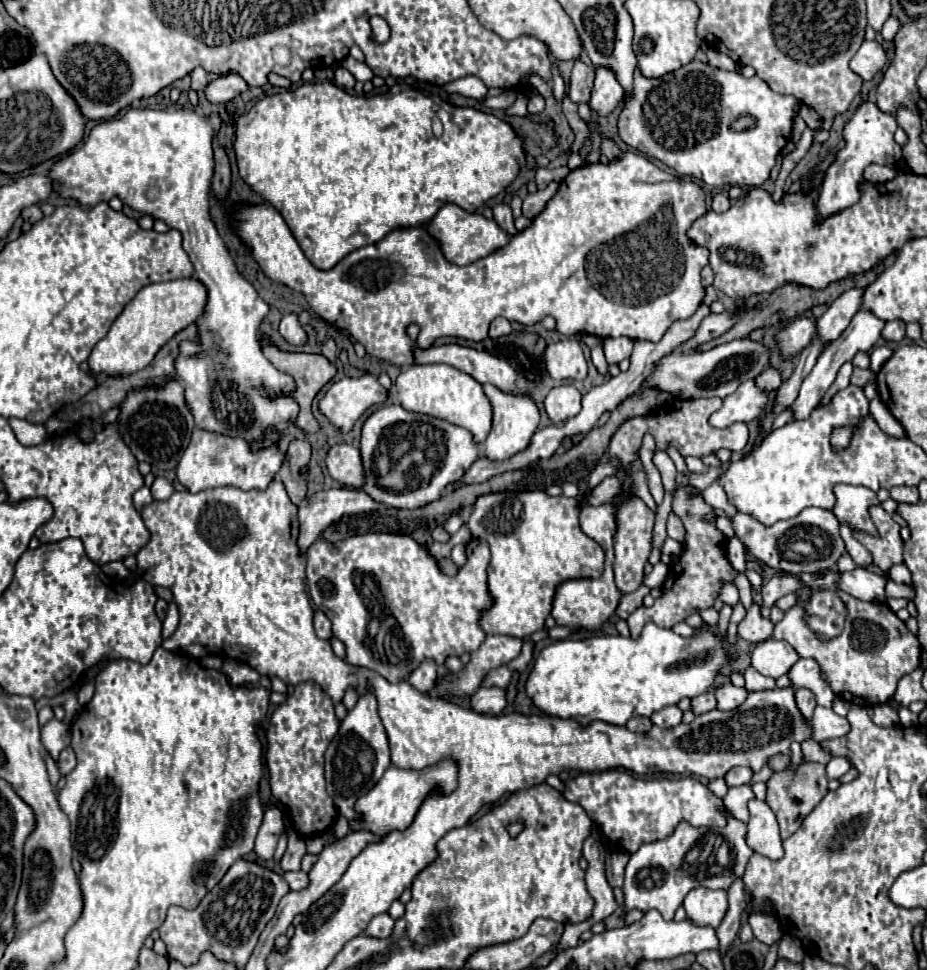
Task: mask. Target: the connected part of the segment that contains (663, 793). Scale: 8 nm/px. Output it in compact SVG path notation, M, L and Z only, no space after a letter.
M608 769L580 773L564 781L560 793L566 801L582 805L602 835L628 853L634 853L642 843L668 839L680 821L688 821L694 827L724 827L728 823L722 799L696 777L644 779L624 769Z

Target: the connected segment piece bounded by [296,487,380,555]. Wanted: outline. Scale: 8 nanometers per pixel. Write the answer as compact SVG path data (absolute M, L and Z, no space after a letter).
M330 489L318 491L312 497L306 497L298 505L298 555L304 555L306 549L324 533L328 525L338 521L342 515L358 515L378 509L366 493L358 489Z

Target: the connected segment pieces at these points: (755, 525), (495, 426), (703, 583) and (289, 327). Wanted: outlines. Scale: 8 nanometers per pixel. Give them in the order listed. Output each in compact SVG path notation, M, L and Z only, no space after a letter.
M810 507L792 519L778 521L772 527L764 527L758 521L752 521L752 517L744 517L744 513L736 513L732 517L732 529L742 541L744 553L750 559L776 571L780 569L786 573L814 573L826 567L834 567L838 557L846 553L844 541L838 531L838 521L828 509Z
M484 385L484 393L492 403L492 429L484 441L484 457L490 461L506 461L512 455L524 451L530 445L532 435L538 429L540 413L532 401L532 397L524 395L508 395L494 385Z
M684 485L682 489L678 489L674 493L674 503L672 503L672 511L682 519L682 523L686 527L684 551L680 555L680 561L676 561L670 567L668 579L662 587L664 595L660 599L656 599L656 603L650 609L636 609L626 619L632 637L636 637L636 633L640 633L640 629L648 621L654 621L656 625L670 629L676 623L684 621L686 615L696 613L696 611L706 609L706 607L712 607L714 599L718 597L722 583L734 581L736 571L732 569L732 565L726 559L726 553L724 553L726 541L724 541L724 535L716 529L716 523L712 517L712 507L708 503L704 503L702 497L690 497L688 491L690 491L690 485Z
M286 315L282 321L280 321L280 335L290 343L290 345L304 345L308 341L308 335L306 331L302 329L302 325L298 323L298 317L296 315Z

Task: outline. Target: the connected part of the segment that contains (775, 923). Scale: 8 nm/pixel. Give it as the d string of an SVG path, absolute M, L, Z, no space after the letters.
M750 915L748 919L754 937L766 945L772 945L774 941L778 941L782 937L782 925L774 915Z

